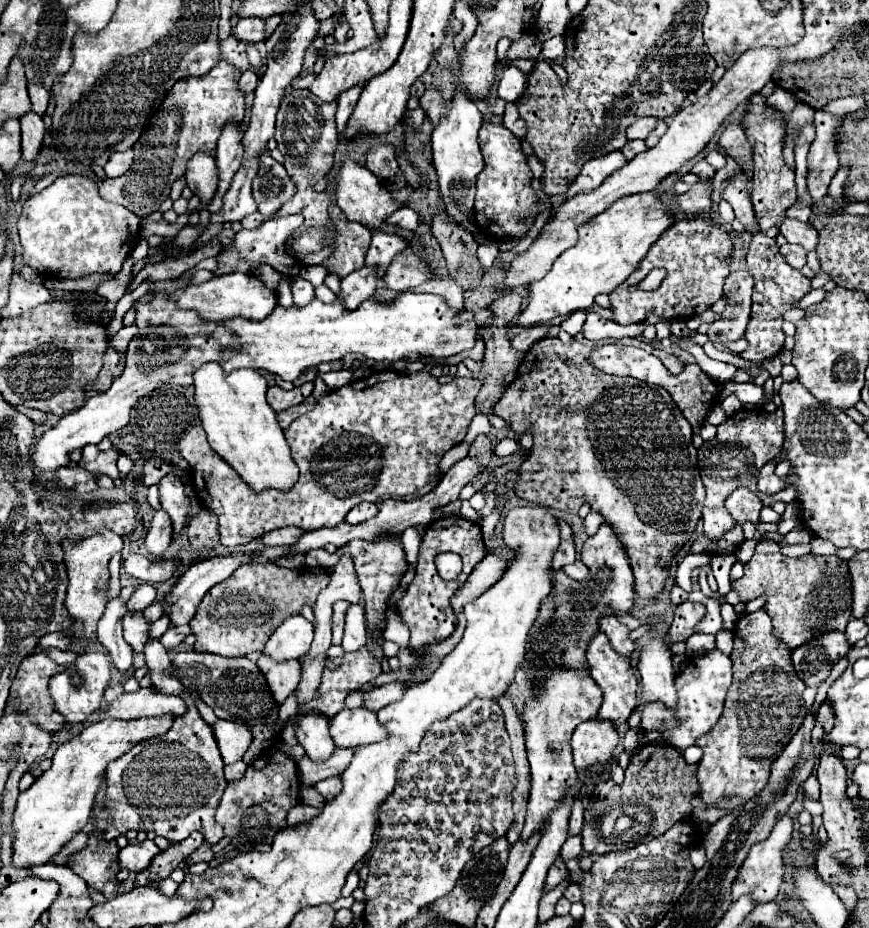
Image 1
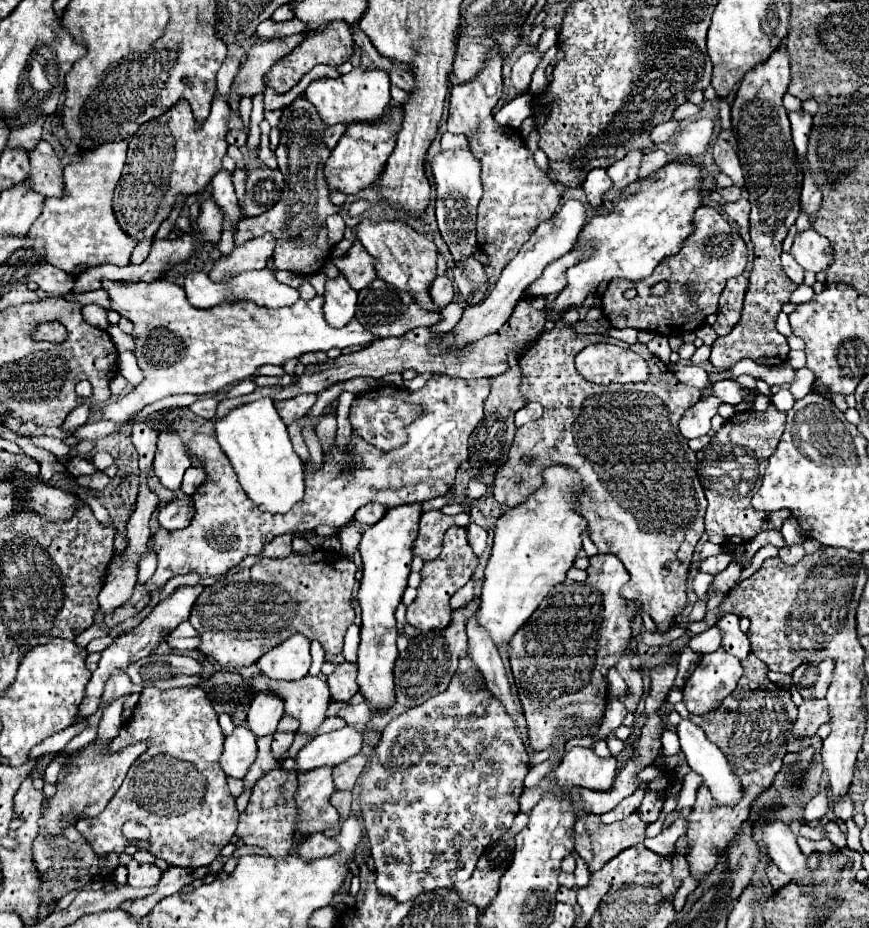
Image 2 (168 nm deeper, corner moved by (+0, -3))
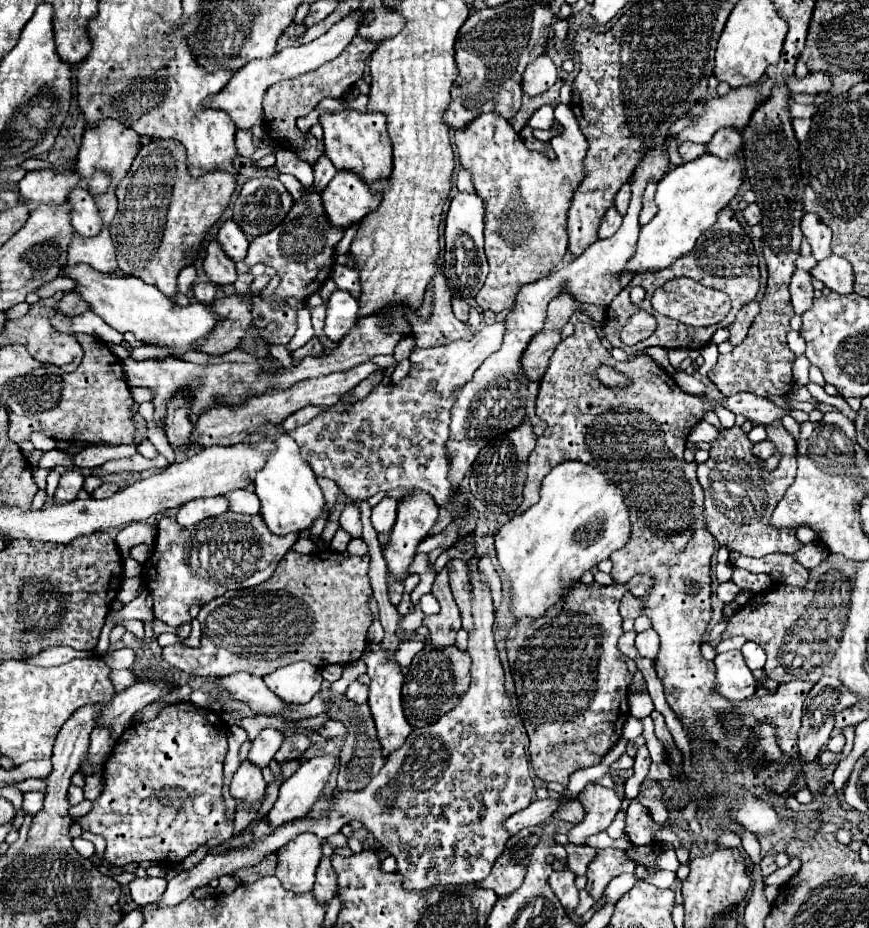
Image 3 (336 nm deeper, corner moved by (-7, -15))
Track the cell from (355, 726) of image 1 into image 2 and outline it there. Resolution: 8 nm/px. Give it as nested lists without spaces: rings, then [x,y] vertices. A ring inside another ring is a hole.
[[[352,726],[312,738],[296,756],[296,772],[310,772],[320,766],[338,766],[362,748],[362,734]]]

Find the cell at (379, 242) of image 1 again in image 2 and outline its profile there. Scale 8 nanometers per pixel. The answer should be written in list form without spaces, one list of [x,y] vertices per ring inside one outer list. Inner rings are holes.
[[[358,240],[352,244],[352,248],[342,258],[334,258],[334,264],[346,276],[346,280],[352,284],[352,290],[356,292],[360,292],[372,280],[378,278],[372,256],[368,256],[368,252]]]

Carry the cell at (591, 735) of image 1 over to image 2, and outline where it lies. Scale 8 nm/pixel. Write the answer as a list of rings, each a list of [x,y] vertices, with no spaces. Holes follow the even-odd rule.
[[[572,748],[564,760],[560,762],[560,766],[550,774],[544,776],[534,788],[524,788],[522,796],[520,796],[520,812],[530,812],[532,810],[532,796],[534,792],[540,792],[540,788],[546,788],[546,792],[570,792],[574,788],[590,788],[596,792],[608,792],[614,788],[614,778],[616,778],[616,760],[614,758],[598,758],[594,754],[592,748]],[[554,778],[554,784],[550,784],[550,780]]]

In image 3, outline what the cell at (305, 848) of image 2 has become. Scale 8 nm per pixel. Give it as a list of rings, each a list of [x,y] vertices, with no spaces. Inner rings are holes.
[[[321,858],[315,874],[313,892],[319,902],[329,902],[337,892],[337,876],[335,876],[335,868],[331,866],[331,858]]]

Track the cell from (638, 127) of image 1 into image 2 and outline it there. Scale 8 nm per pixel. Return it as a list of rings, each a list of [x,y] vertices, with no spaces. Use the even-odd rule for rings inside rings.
[[[676,120],[664,122],[664,124],[660,124],[660,126],[656,126],[656,128],[652,130],[652,140],[654,140],[656,144],[668,142],[668,140],[674,138],[674,134],[678,134],[678,130],[680,130],[680,124],[678,124]]]

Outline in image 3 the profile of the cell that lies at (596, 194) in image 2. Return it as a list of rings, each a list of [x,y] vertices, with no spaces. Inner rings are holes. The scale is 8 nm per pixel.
[[[611,204],[611,206],[607,208],[601,224],[599,224],[599,238],[609,238],[609,236],[613,236],[613,234],[617,232],[617,228],[621,226],[621,218],[623,218],[623,216],[617,212],[615,204]]]

